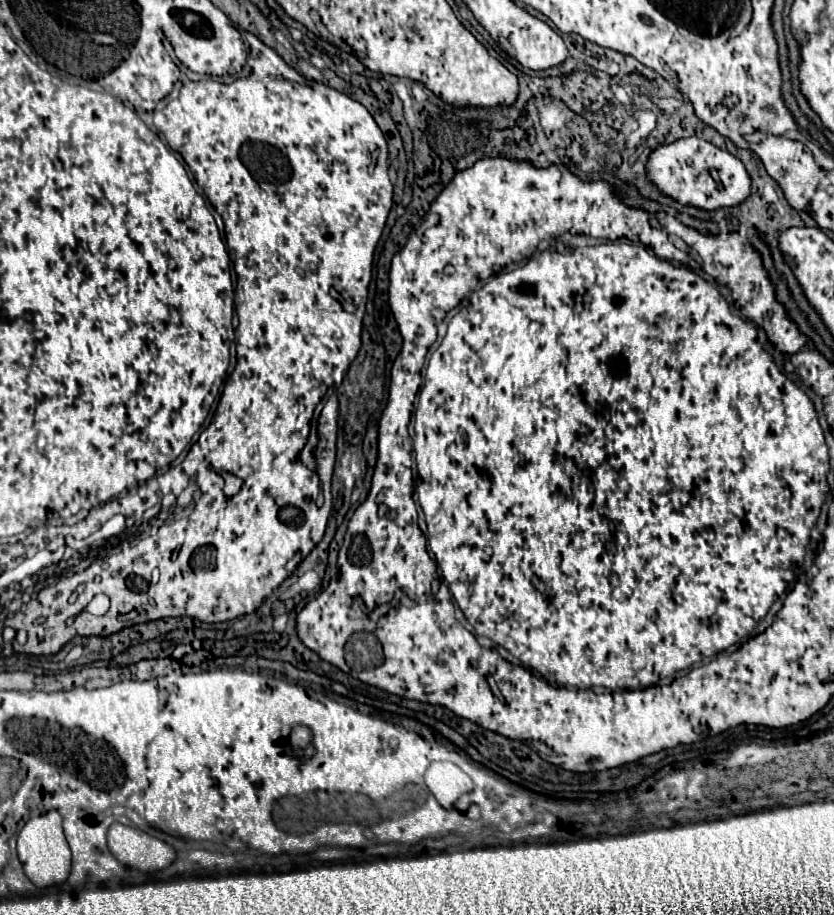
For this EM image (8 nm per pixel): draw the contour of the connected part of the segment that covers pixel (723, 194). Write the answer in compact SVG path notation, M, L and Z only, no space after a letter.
M693 136L651 150L645 170L647 180L655 184L663 196L677 200L681 206L695 206L701 210L731 208L745 202L751 194L751 178L743 162L733 154Z

